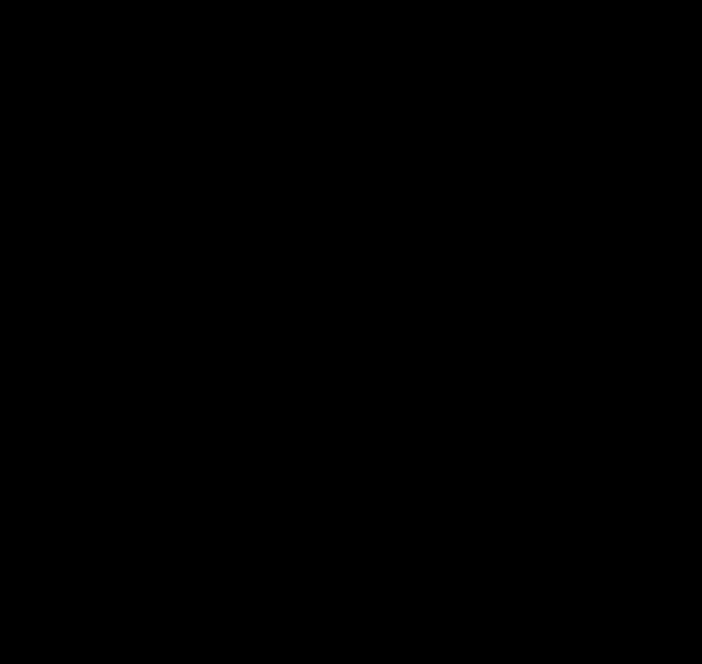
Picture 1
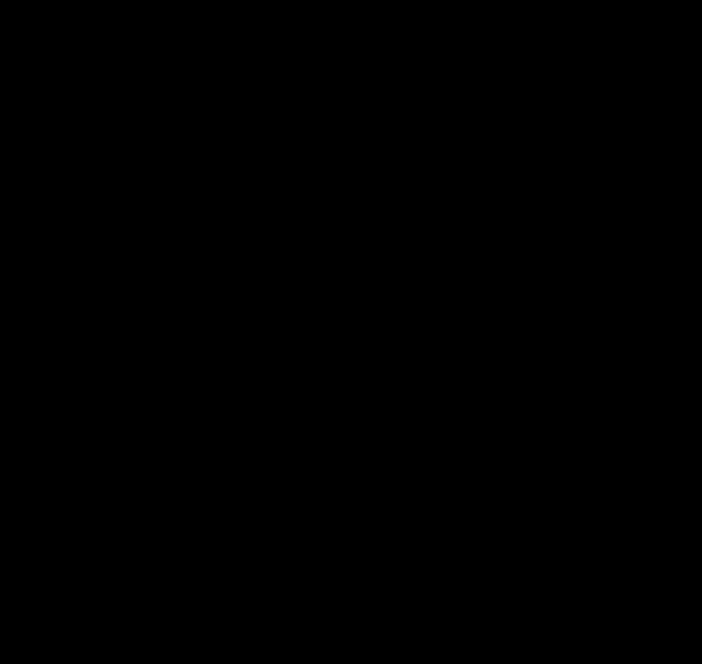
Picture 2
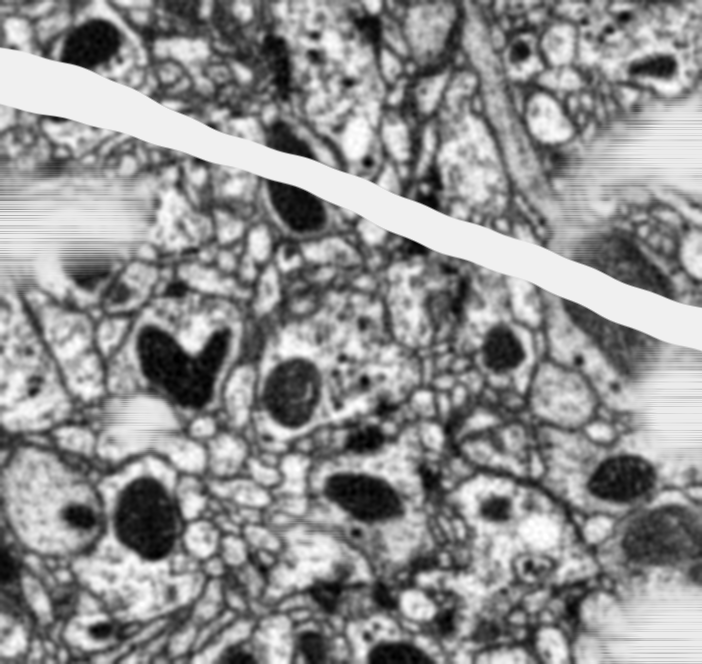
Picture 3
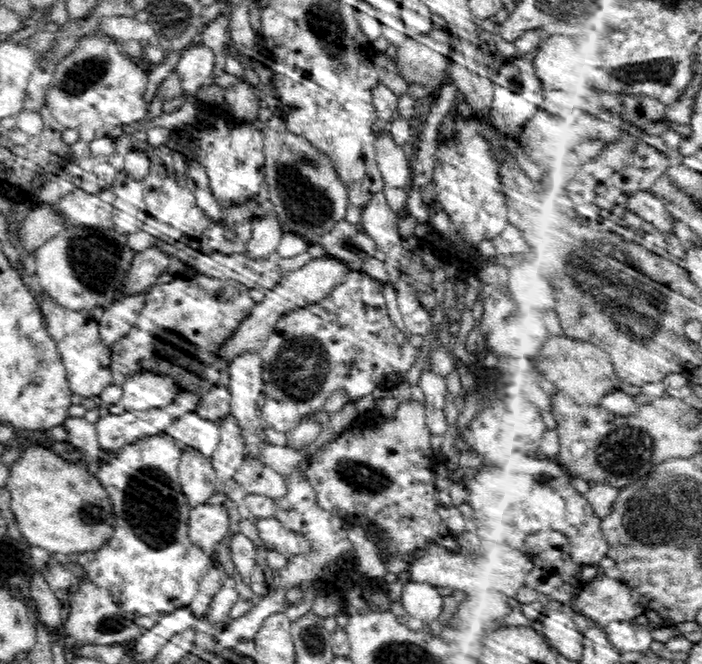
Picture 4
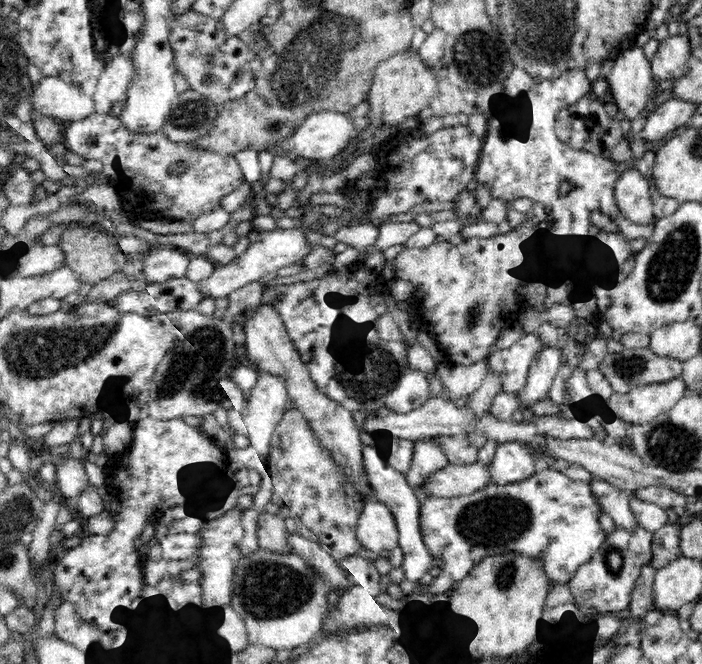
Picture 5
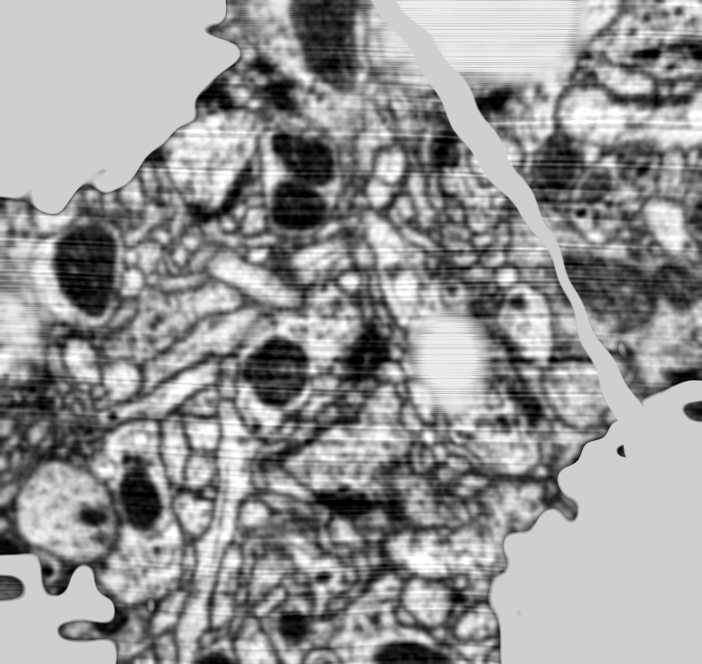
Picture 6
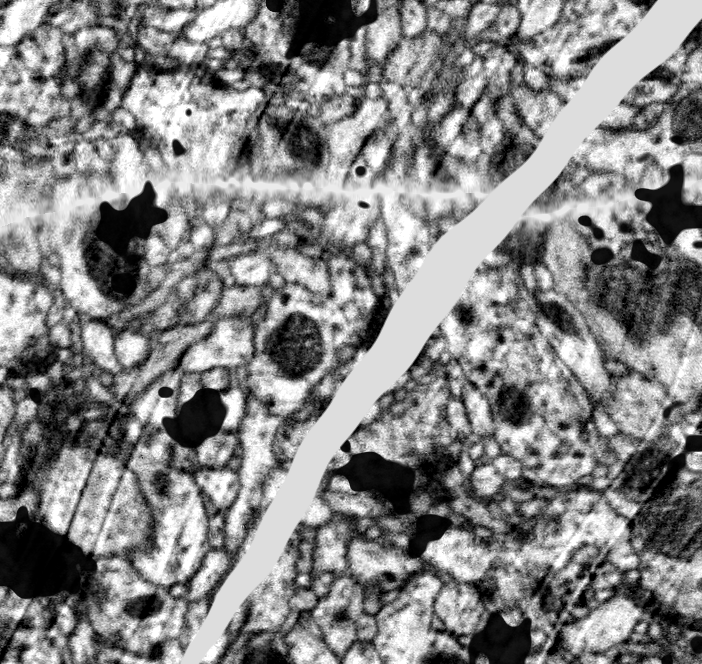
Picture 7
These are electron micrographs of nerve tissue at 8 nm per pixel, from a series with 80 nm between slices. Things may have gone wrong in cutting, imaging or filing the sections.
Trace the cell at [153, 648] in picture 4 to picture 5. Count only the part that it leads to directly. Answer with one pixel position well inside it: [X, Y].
[616, 502]

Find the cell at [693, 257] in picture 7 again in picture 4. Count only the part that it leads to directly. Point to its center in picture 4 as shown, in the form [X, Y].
[642, 204]

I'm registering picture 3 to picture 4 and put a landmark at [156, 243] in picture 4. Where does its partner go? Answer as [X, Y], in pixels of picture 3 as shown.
[153, 252]

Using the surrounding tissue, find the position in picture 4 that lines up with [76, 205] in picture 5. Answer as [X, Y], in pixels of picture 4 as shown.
[476, 50]

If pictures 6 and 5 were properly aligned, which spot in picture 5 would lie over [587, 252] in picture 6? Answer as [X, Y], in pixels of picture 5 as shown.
[272, 84]

